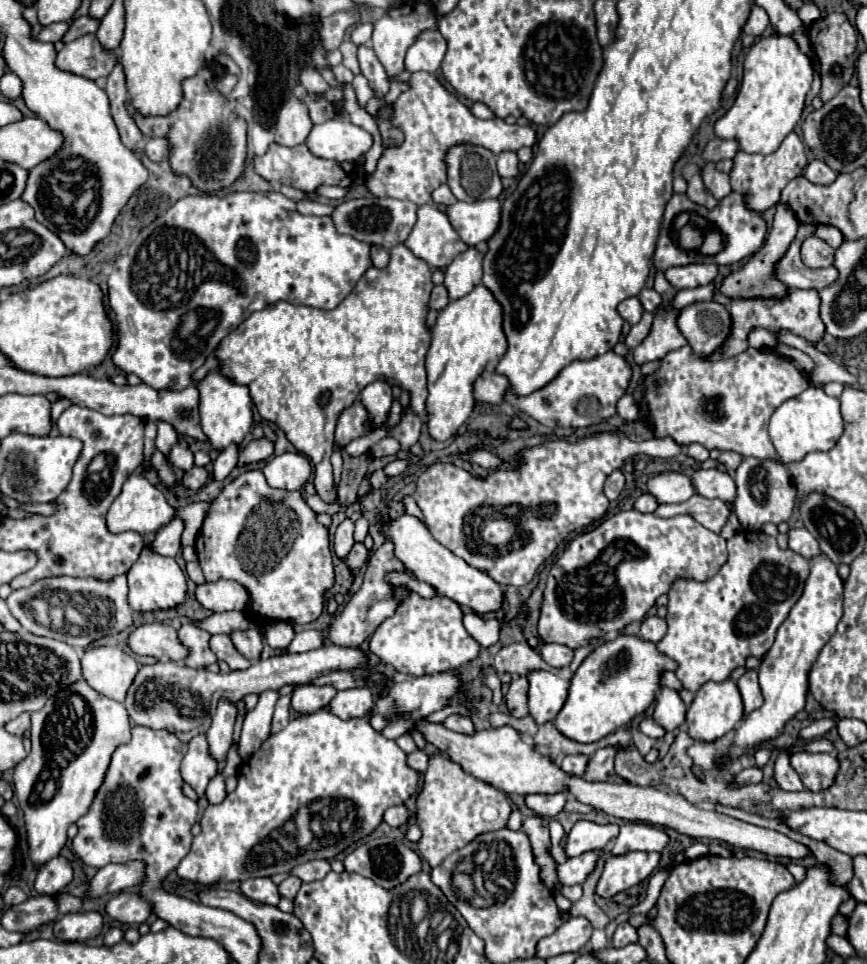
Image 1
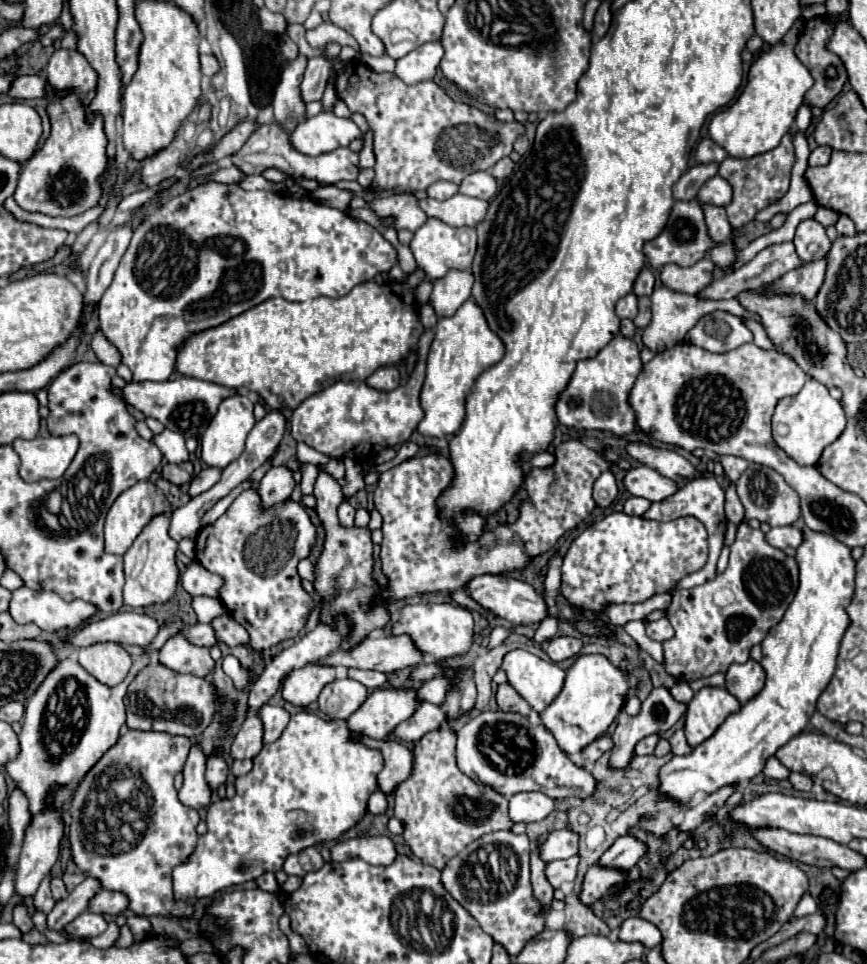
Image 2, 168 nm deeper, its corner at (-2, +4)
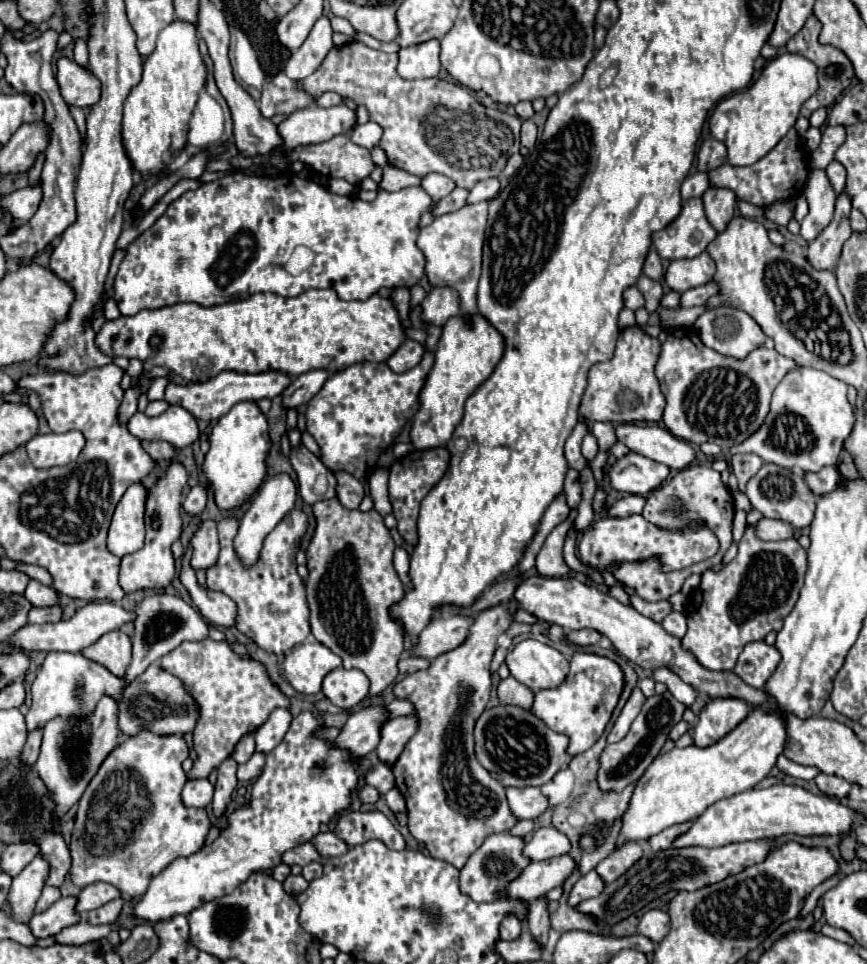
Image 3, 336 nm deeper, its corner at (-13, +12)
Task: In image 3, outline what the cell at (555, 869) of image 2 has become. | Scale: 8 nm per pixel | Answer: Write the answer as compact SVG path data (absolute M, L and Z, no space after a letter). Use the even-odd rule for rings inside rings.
M565 854L557 858L549 858L545 862L533 862L525 866L525 870L509 882L501 896L505 898L523 898L527 902L547 894L551 888L561 886L563 880L575 870L575 862Z

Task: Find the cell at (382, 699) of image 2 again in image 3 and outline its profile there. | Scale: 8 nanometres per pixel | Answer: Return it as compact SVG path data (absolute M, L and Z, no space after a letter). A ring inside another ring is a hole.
M385 706L355 710L341 728L341 734L333 740L333 746L347 750L353 760L361 760L375 750L379 742L379 728L385 724L385 720Z

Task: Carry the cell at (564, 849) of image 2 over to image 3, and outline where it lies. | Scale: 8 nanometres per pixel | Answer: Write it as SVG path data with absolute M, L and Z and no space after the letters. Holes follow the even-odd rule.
M539 828L533 832L533 836L527 838L523 856L529 862L541 862L541 860L547 860L553 856L563 856L569 850L571 850L571 844L565 838L565 834L561 834L559 830L553 830L553 828Z

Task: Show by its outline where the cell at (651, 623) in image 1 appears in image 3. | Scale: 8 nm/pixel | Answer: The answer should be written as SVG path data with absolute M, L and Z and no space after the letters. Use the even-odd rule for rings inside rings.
M671 612L671 614L661 622L661 626L663 626L669 634L673 634L673 636L677 636L677 638L683 638L685 632L687 632L687 616L685 616L683 612Z

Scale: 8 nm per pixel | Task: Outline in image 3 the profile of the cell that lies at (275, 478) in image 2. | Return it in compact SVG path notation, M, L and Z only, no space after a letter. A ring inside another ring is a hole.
M277 474L277 476L271 476L265 486L259 490L257 498L251 502L251 506L247 508L247 512L243 514L241 522L239 522L239 530L237 530L237 536L235 536L235 554L237 558L241 560L243 566L253 566L259 558L259 552L263 548L263 540L265 536L293 510L293 504L295 504L295 498L297 498L297 488L295 488L295 482L287 476L287 474Z

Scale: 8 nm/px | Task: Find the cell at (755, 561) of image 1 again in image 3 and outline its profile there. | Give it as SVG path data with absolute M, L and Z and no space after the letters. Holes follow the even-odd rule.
M745 530L737 556L719 572L707 570L689 604L689 630L683 646L709 670L733 670L745 644L763 640L765 632L781 630L783 616L793 610L807 570L807 552L795 538L761 542Z

